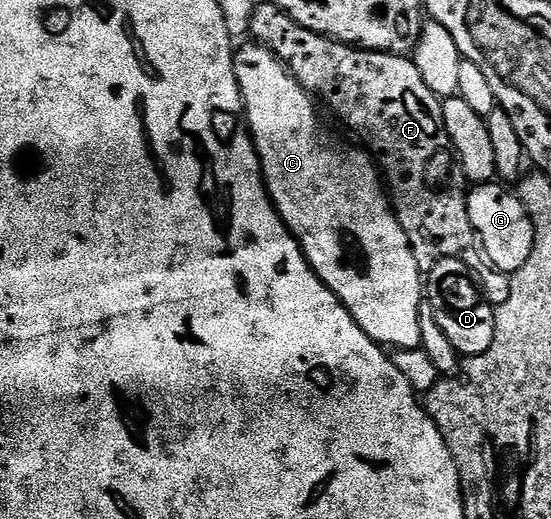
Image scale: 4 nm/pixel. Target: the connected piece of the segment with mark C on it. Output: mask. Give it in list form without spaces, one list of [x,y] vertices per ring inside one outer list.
[[[257,42],[246,43],[250,44],[244,45],[243,48],[239,47],[234,53],[234,69],[236,70],[238,85],[242,91],[242,106],[246,126],[250,129],[250,137],[254,140],[254,148],[258,151],[258,161],[262,163],[262,176],[266,179],[266,188],[270,191],[270,199],[273,200],[275,208],[282,215],[285,224],[290,227],[291,234],[298,240],[303,254],[306,255],[306,261],[313,268],[319,280],[323,280],[328,286],[328,290],[332,290],[332,294],[336,294],[336,298],[350,311],[352,318],[360,326],[360,330],[364,330],[364,334],[368,334],[368,338],[372,338],[377,344],[383,346],[391,344],[391,349],[394,350],[419,347],[422,342],[422,335],[420,334],[418,309],[424,304],[424,273],[419,270],[416,258],[412,254],[410,239],[404,234],[398,216],[394,213],[392,201],[384,187],[384,177],[374,157],[370,155],[369,151],[363,150],[361,147],[358,147],[359,149],[345,148],[342,144],[333,144],[326,137],[326,132],[322,129],[321,122],[318,121],[318,112],[314,109],[315,97],[303,88],[299,80],[290,73],[290,69],[274,53]]]

